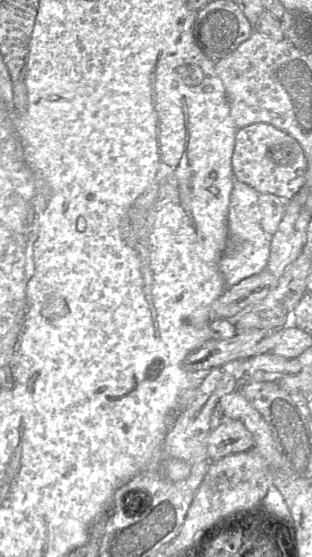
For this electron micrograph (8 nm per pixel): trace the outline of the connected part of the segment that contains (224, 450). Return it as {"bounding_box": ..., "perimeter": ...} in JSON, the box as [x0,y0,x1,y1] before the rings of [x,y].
{"bounding_box":[207,404,253,462],"perimeter":[[[218,404],[211,416],[207,455],[210,462],[252,449],[253,436],[245,425],[220,414]]]}

